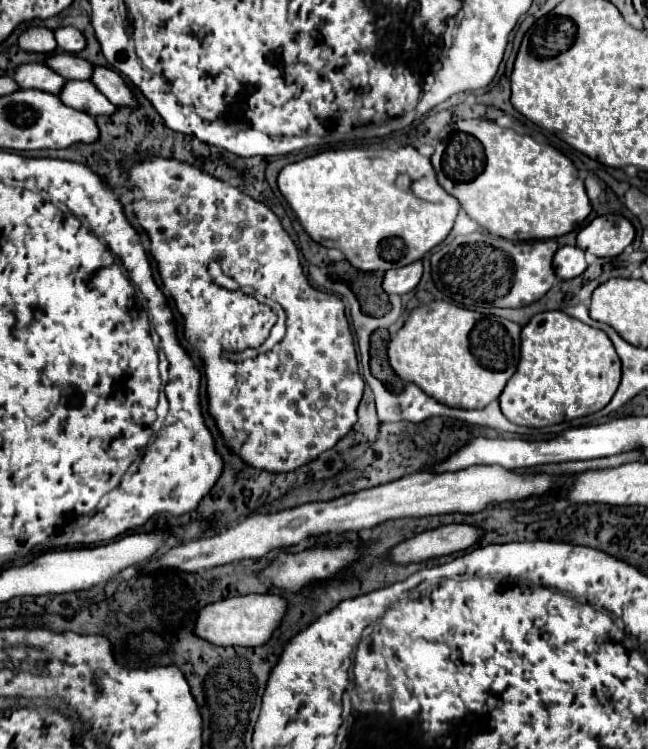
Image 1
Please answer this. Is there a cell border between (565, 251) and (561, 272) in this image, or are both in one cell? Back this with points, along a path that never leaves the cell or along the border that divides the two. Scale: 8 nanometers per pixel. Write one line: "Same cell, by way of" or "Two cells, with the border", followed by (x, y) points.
Same cell, by way of (573, 255), (565, 270)

